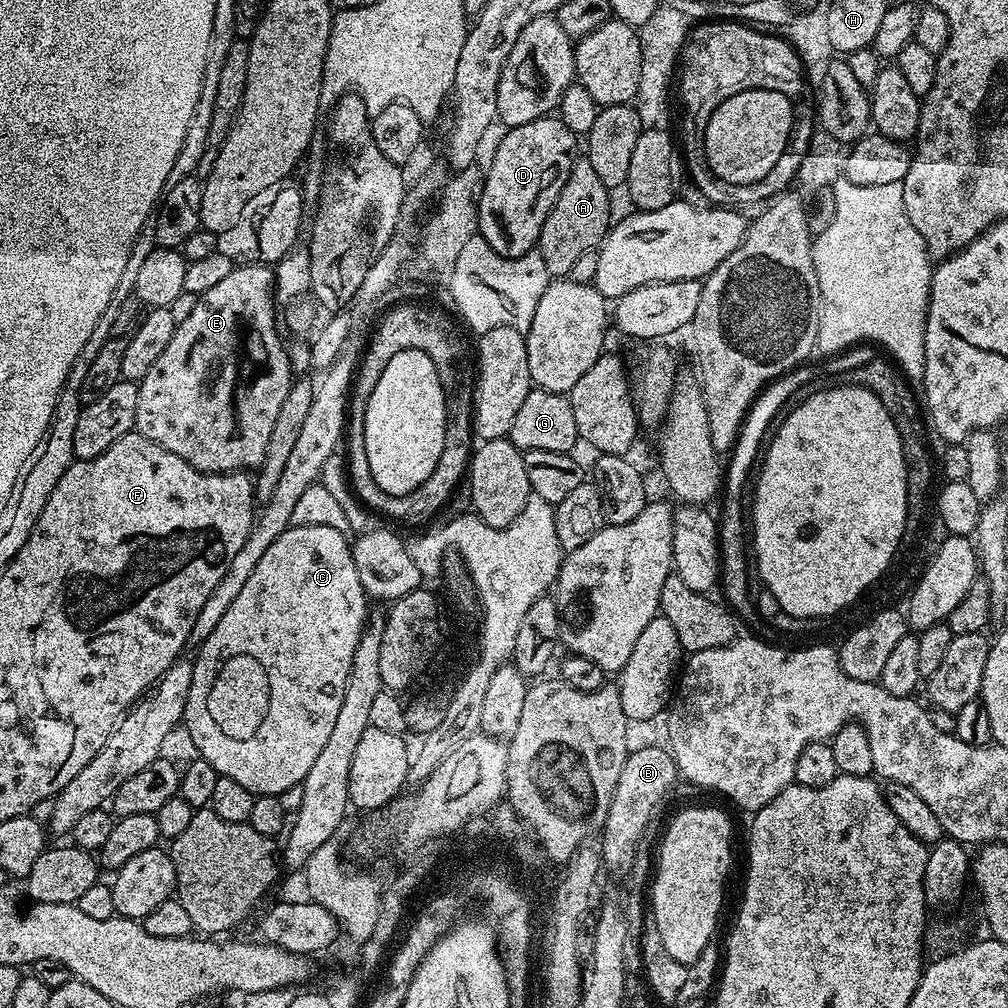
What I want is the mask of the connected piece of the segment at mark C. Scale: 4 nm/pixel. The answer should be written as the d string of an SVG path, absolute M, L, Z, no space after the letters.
M298 524L289 526L276 539L274 546L262 554L262 562L254 566L254 574L250 574L246 586L242 586L238 598L230 605L230 610L222 614L218 626L210 633L210 638L201 644L192 660L194 678L190 678L190 698L186 698L183 727L188 727L188 736L197 748L199 759L210 762L220 776L234 778L241 786L246 786L253 796L279 796L295 789L304 783L306 774L310 774L310 766L314 766L322 746L334 731L334 721L338 718L338 710L342 706L342 694L346 694L346 682L350 678L350 662L354 662L354 650L358 650L358 638L362 634L370 611L370 600L366 595L362 582L358 578L358 570L354 566L352 545L349 537L325 524Z

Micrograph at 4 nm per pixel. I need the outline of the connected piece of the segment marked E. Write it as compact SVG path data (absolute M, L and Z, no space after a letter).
M244 262L239 266L233 267L230 274L218 283L218 286L213 286L210 290L206 290L198 296L194 310L190 310L190 318L186 318L186 322L182 322L176 326L174 338L170 338L170 346L166 346L166 350L162 350L162 355L158 357L158 362L154 362L154 366L150 366L150 370L146 370L146 374L138 381L138 414L136 415L135 431L141 432L146 438L150 438L154 442L158 442L158 446L162 446L166 450L170 450L170 454L178 454L178 458L182 458L186 462L190 462L190 466L194 466L199 472L239 472L241 470L256 470L260 464L256 461L258 454L240 454L240 458L228 458L228 452L232 450L226 444L228 432L230 432L230 400L236 398L236 390L232 390L232 382L234 382L234 360L244 360L244 356L250 356L250 322L252 320L262 320L264 316L270 318L270 305L274 303L274 272L269 265L263 262Z

